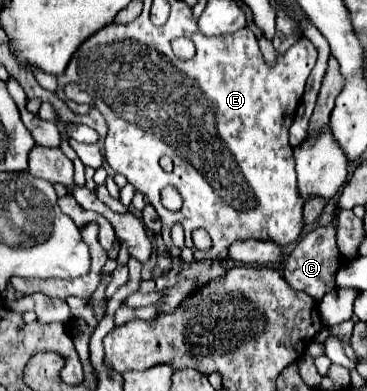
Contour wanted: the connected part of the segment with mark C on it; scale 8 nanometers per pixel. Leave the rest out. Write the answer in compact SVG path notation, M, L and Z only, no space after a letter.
M335 223L327 225L327 227L317 227L315 231L307 233L297 247L291 251L291 255L285 261L285 269L283 269L283 277L289 283L291 289L295 291L305 291L311 297L317 297L317 301L335 287L335 271L339 267L339 249L335 245Z

